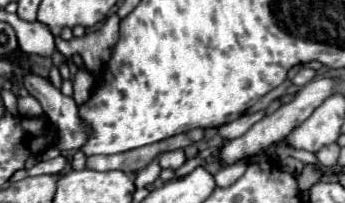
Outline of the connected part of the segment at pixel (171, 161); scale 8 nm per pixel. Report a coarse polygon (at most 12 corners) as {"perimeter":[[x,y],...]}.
{"perimeter":[[183,150],[165,152],[161,168],[177,170],[187,158]]}

